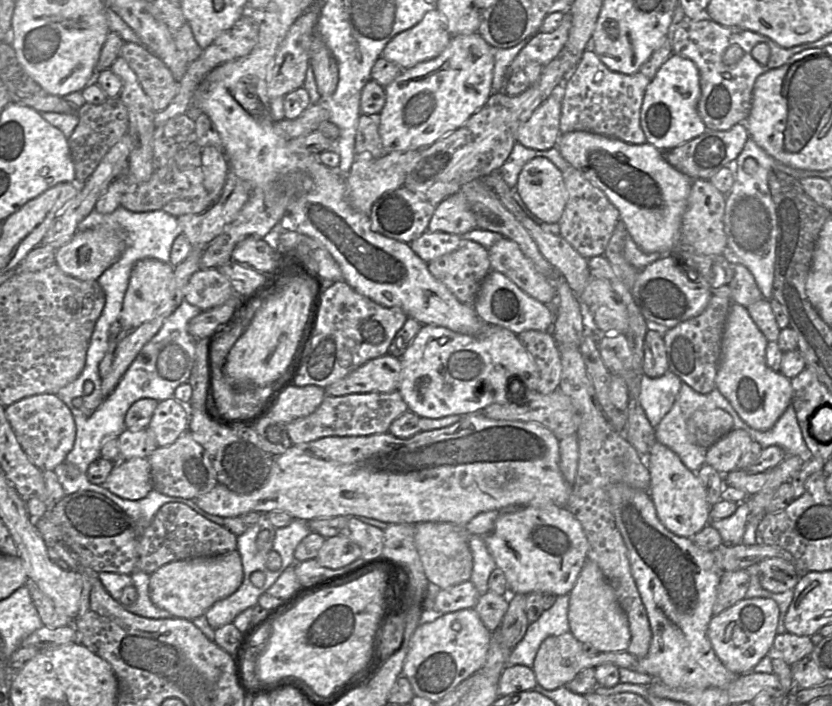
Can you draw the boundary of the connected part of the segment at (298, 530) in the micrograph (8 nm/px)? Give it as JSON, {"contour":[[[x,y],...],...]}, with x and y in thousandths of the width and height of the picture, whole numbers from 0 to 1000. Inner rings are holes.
{"contour":[[[352,735],[347,744],[332,748],[328,779],[334,779],[338,786],[338,805],[344,806],[356,797],[353,782],[357,772],[375,754],[370,738]]]}

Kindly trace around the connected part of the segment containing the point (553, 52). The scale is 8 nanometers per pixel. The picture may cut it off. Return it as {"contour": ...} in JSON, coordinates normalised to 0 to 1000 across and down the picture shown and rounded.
{"contour":[[[679,16],[673,35],[666,44],[645,45],[609,96],[608,115],[618,102],[629,99],[636,88],[654,93],[668,82],[683,55],[685,38],[686,21],[684,16]]]}

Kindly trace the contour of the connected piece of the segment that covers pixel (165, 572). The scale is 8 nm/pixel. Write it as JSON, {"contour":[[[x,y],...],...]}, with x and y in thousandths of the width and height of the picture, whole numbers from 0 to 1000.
{"contour":[[[281,779],[255,789],[207,795],[194,802],[180,814],[179,844],[189,860],[204,867],[208,874],[232,878],[245,871],[258,853],[280,841],[288,831],[291,823],[290,789],[287,782]]]}

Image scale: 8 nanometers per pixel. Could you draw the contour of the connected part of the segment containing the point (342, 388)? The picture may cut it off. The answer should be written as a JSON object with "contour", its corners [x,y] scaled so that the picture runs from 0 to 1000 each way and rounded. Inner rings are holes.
{"contour":[[[469,501],[441,511],[413,535],[391,551],[392,559],[412,561],[424,557],[471,555],[478,551],[481,508]]]}

